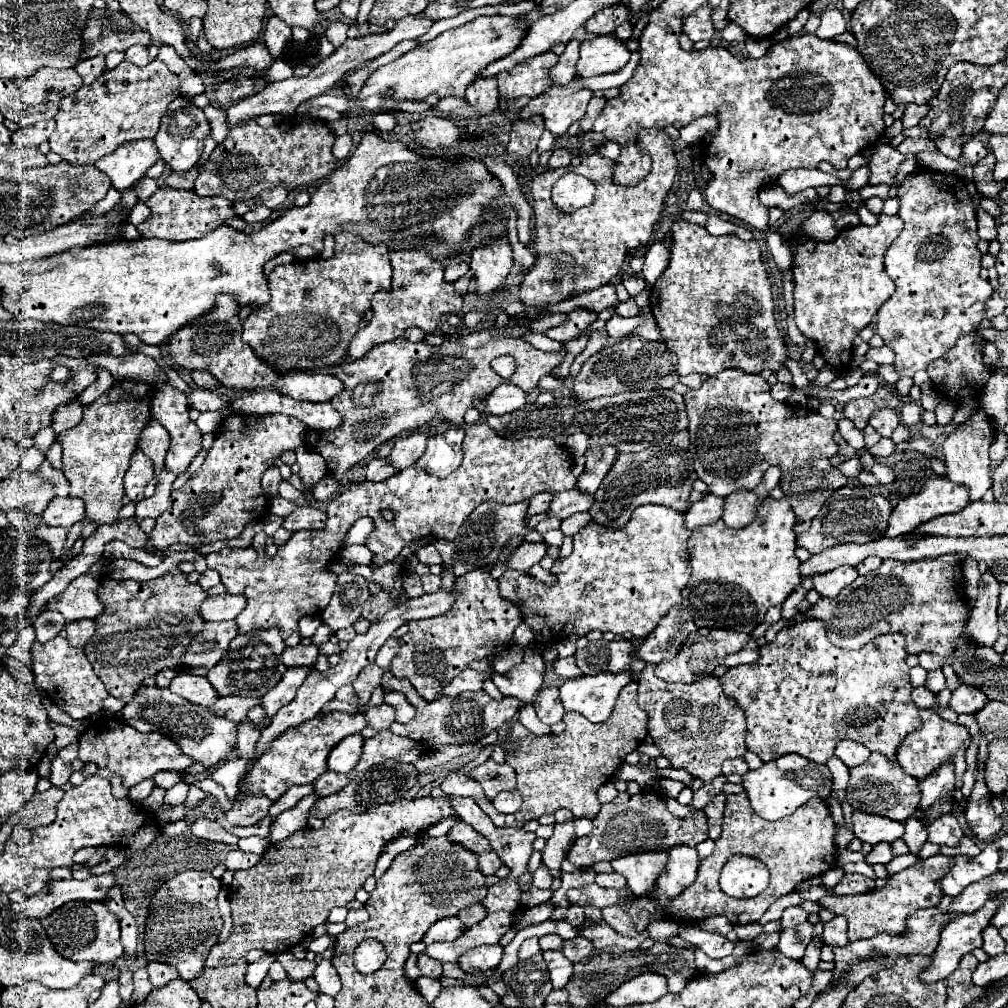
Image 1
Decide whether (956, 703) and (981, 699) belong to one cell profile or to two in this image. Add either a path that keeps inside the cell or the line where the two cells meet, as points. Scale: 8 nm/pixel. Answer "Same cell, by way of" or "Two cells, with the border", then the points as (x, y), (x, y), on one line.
Same cell, by way of (960, 707)

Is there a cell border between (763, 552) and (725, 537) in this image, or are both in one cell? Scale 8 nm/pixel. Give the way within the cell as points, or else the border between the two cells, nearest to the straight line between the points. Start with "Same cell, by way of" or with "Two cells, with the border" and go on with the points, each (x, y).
Same cell, by way of (736, 542)

